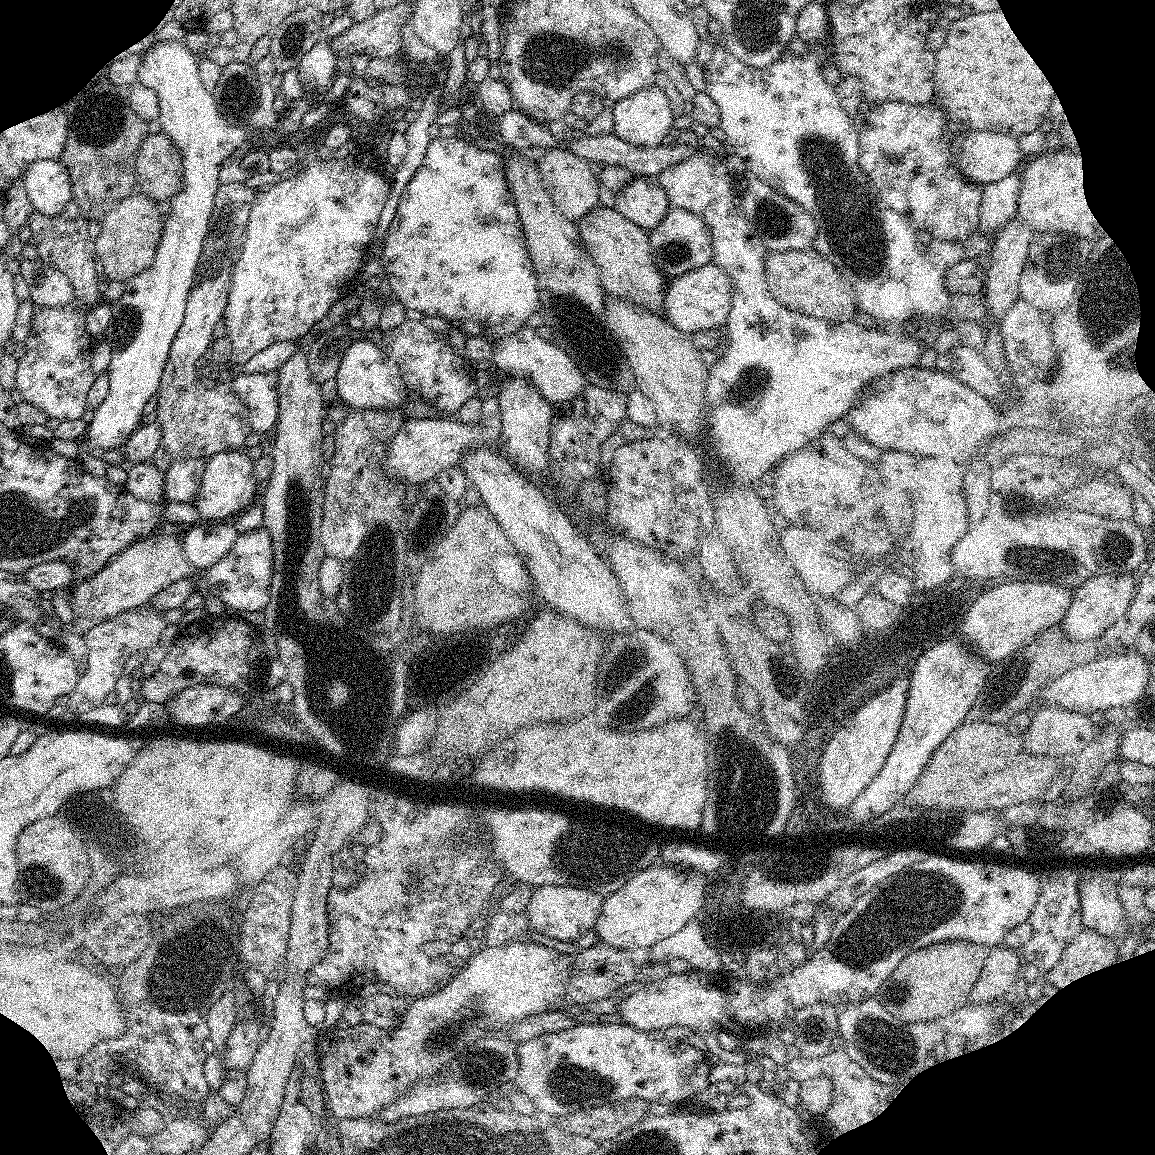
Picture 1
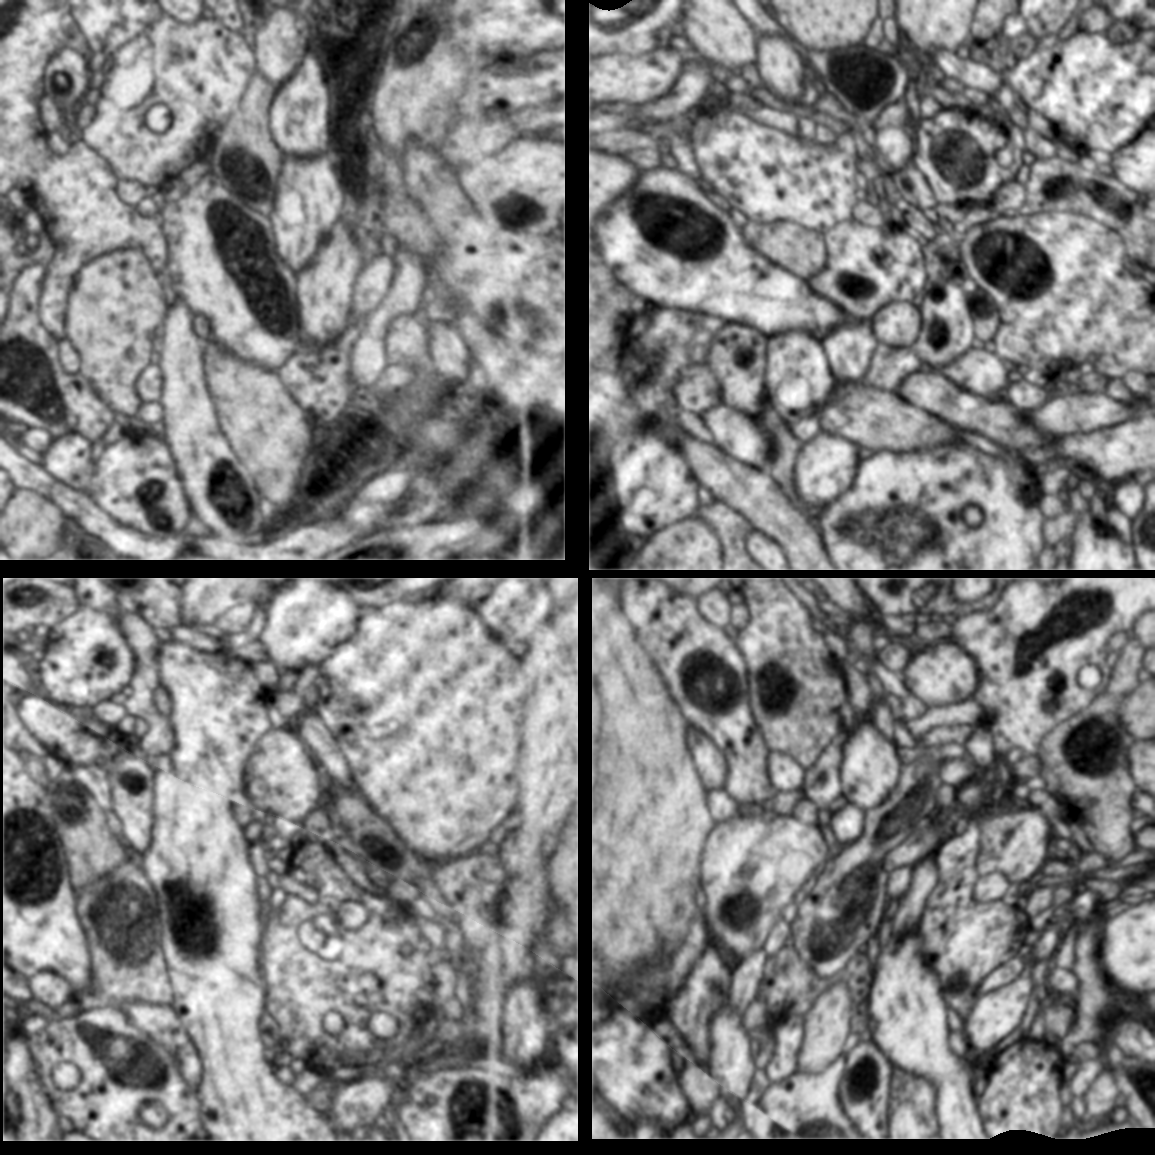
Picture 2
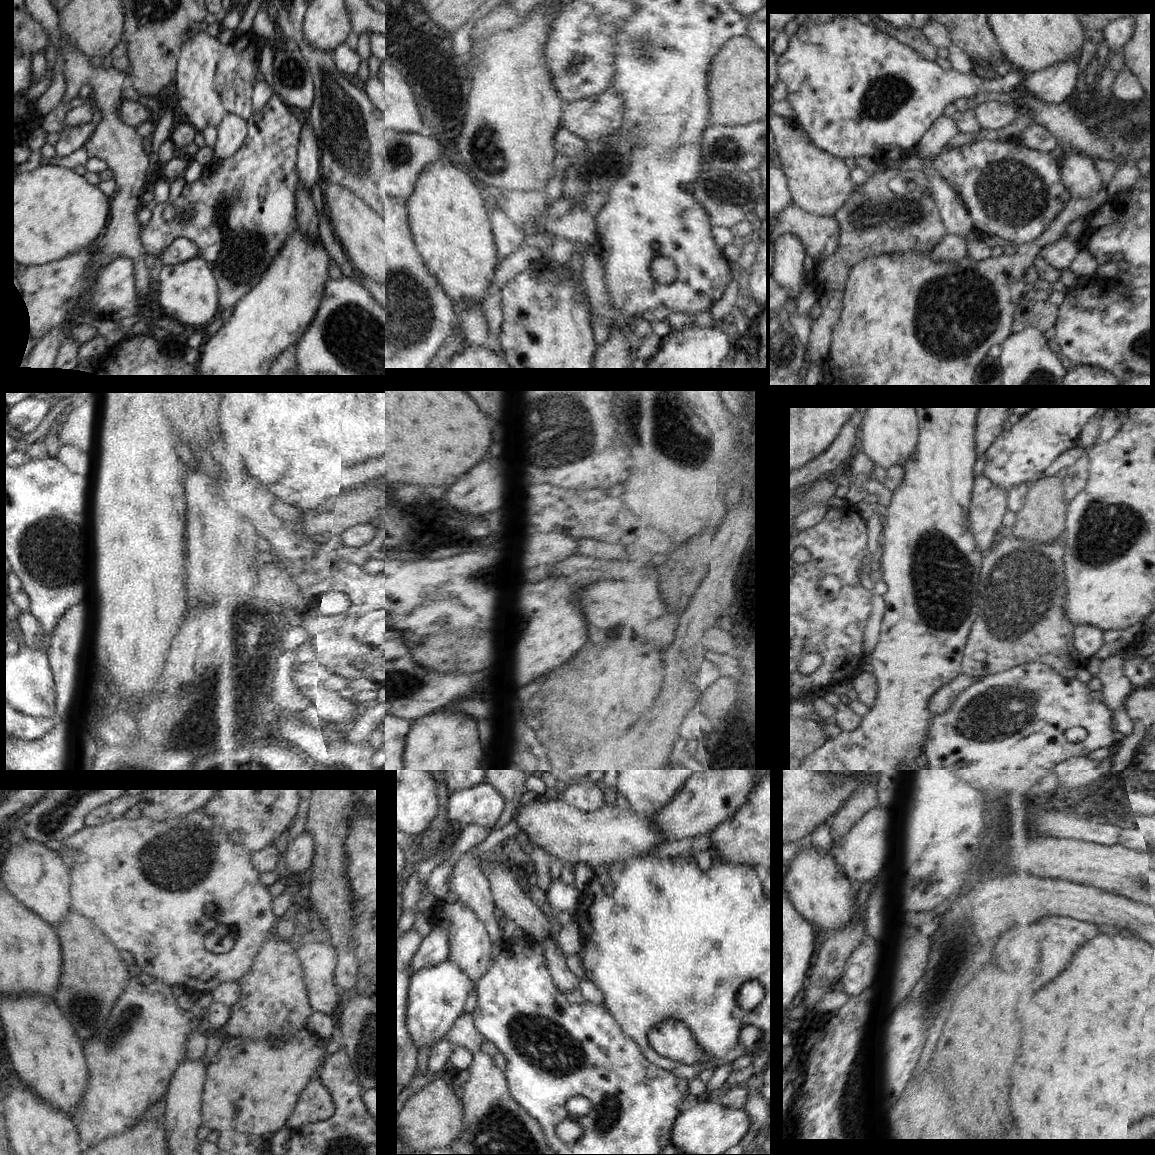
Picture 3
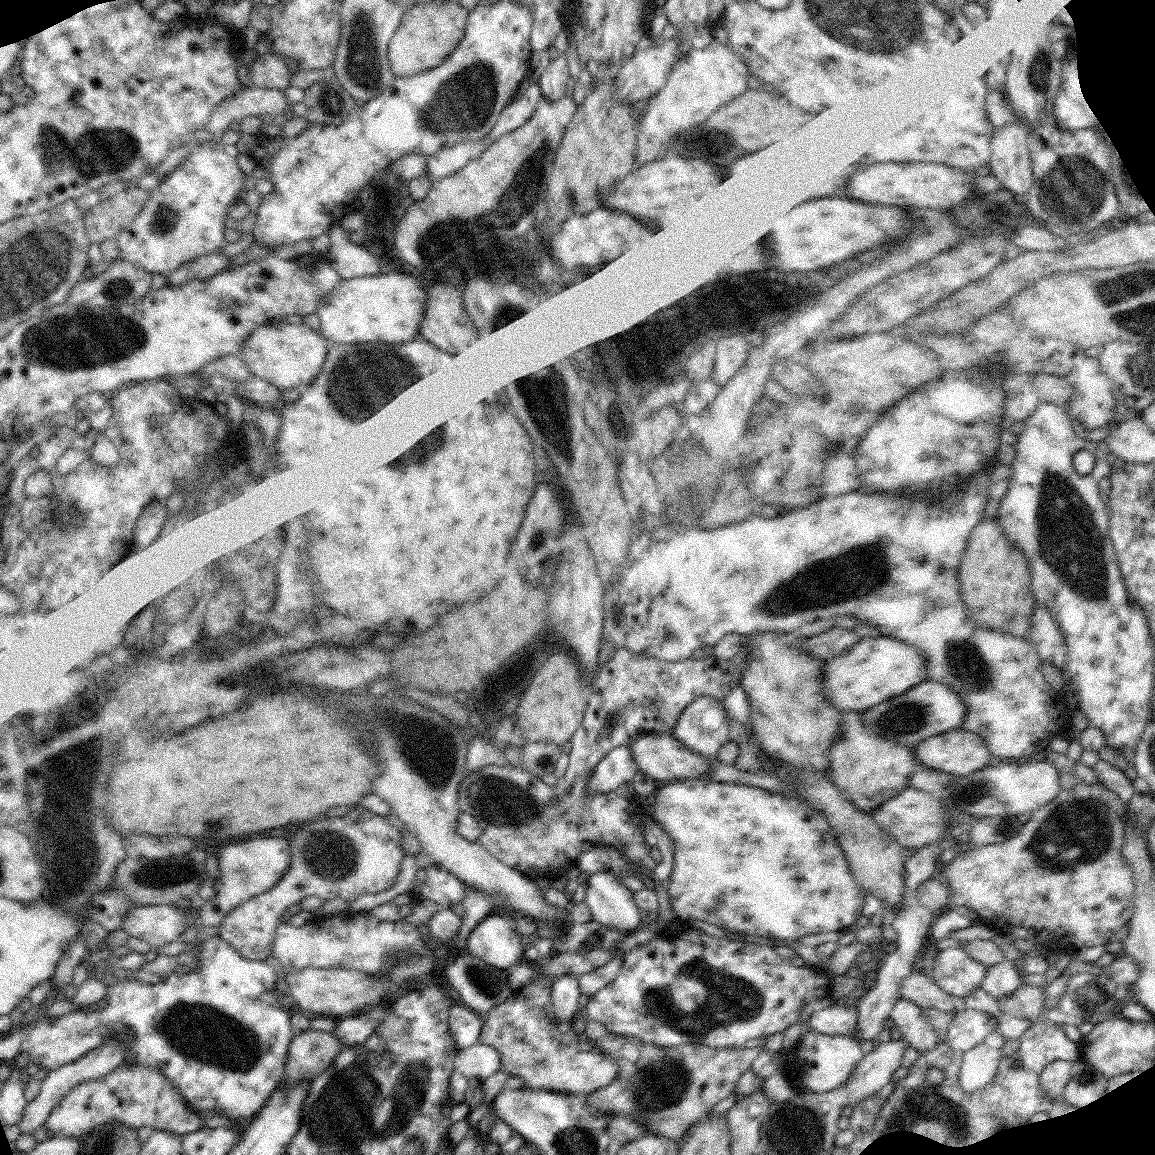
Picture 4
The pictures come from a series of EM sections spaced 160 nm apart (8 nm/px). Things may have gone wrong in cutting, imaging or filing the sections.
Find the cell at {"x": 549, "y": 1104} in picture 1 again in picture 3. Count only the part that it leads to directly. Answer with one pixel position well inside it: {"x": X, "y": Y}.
{"x": 1022, "y": 456}

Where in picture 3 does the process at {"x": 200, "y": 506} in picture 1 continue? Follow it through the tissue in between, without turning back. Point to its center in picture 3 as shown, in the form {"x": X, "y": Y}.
{"x": 325, "y": 21}

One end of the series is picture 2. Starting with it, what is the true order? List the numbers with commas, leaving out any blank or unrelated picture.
2, 3, 4, 1

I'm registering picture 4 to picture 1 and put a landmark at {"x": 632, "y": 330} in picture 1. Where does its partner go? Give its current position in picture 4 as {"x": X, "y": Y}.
{"x": 787, "y": 705}

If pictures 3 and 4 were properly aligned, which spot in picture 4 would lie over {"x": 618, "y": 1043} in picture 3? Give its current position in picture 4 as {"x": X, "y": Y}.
{"x": 725, "y": 943}

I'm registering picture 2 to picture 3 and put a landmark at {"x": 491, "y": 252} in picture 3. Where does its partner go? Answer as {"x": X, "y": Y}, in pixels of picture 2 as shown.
{"x": 260, "y": 652}

